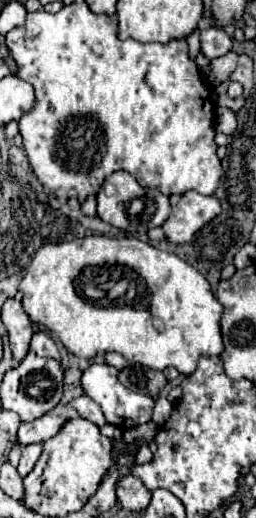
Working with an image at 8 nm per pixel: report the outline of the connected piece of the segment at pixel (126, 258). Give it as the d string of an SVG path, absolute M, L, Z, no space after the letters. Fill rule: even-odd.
M93 234L83 240L45 244L35 252L31 264L27 266L19 290L23 292L23 308L29 314L31 322L53 332L63 342L63 346L77 358L93 358L99 352L101 354L117 352L127 362L141 364L153 370L165 370L167 366L173 366L181 374L193 374L197 370L197 362L201 356L219 356L223 350L219 330L223 306L213 296L207 278L179 256L157 250L147 242L141 242L139 238ZM103 264L123 264L133 268L143 278L145 290L129 290L117 306L99 306L77 294L73 286L77 274L85 266L103 266Z

